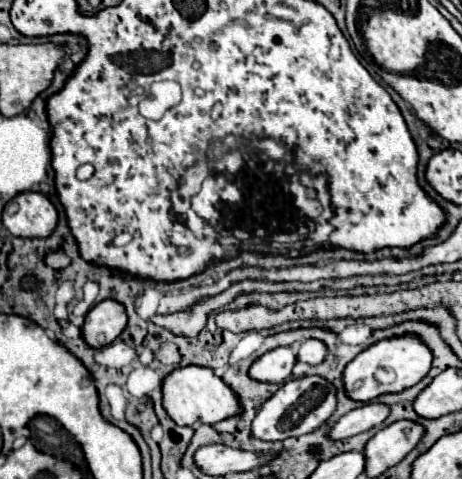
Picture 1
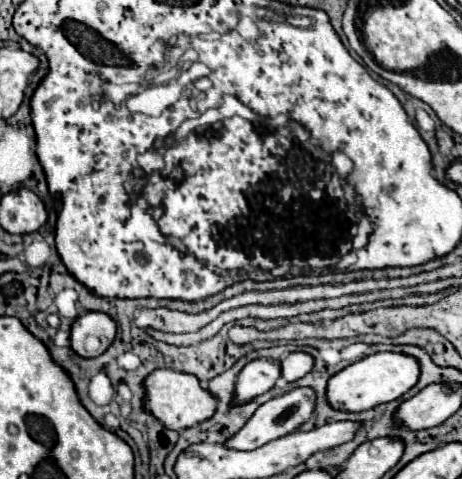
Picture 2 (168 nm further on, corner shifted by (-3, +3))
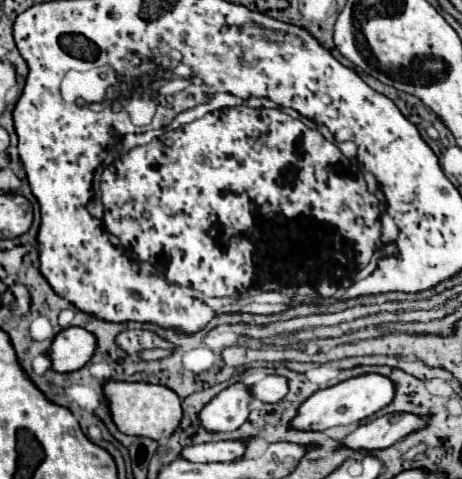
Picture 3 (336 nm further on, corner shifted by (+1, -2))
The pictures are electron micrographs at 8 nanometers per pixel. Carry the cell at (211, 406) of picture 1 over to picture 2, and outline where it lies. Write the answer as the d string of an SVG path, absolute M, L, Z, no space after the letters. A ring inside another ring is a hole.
M169 368L155 370L145 380L145 390L147 390L145 408L153 412L171 430L185 430L203 420L209 420L217 408L215 396L211 396L211 392L207 392L207 388L199 384L197 376L187 372L177 372Z

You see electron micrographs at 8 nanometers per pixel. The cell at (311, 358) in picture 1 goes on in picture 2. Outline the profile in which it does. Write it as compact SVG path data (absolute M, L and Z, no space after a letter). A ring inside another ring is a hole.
M291 352L285 360L281 360L281 370L283 370L283 378L287 382L295 382L299 378L303 378L307 372L311 372L315 364L315 358L307 352Z

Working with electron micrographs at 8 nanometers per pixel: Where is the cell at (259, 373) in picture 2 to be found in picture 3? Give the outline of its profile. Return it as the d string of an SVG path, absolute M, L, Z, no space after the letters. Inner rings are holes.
M235 383L213 397L201 411L199 421L211 433L227 433L239 429L249 415L249 387Z

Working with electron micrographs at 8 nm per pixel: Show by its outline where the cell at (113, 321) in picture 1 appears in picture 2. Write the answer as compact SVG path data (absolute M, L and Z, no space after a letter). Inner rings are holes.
M85 312L71 326L71 348L85 358L103 354L115 340L117 324L105 312Z

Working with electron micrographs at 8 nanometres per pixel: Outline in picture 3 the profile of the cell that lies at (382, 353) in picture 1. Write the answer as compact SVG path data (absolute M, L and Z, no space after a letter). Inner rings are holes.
M377 373L359 375L359 377L353 377L339 385L333 385L329 389L321 389L317 393L313 393L297 409L297 415L291 419L291 427L299 429L299 431L325 431L327 427L335 427L335 425L359 423L359 421L371 417L373 413L381 411L383 407L387 407L393 401L393 395L395 395L395 387L387 377L377 375Z

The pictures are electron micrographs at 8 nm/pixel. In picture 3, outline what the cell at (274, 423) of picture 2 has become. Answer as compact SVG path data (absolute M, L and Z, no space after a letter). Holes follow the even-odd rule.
M219 441L219 443L201 443L183 447L179 457L191 463L231 463L243 457L247 445L241 441Z

